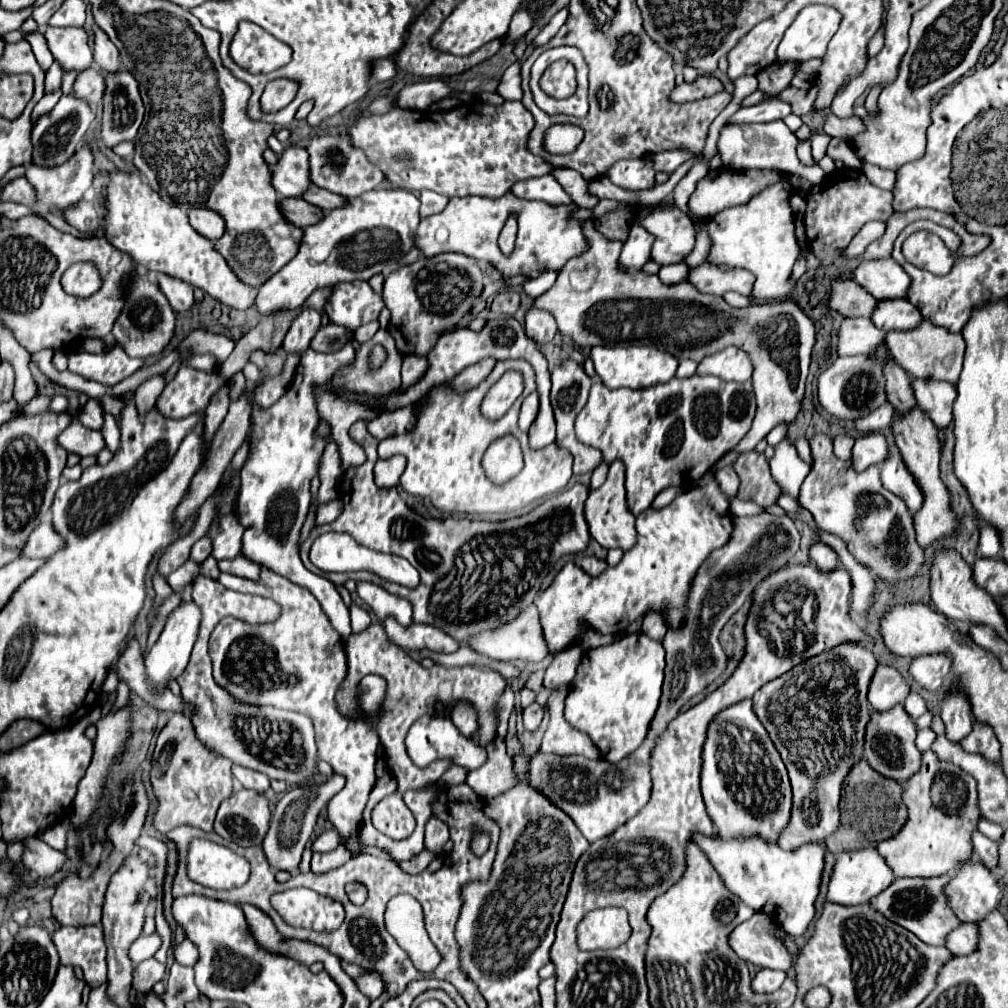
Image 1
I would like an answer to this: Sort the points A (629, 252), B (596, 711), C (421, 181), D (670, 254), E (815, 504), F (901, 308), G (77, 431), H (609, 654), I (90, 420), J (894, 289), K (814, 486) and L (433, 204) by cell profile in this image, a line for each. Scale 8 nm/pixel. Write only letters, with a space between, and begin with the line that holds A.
A
B H
C
D
E K
F
G
I
J
L

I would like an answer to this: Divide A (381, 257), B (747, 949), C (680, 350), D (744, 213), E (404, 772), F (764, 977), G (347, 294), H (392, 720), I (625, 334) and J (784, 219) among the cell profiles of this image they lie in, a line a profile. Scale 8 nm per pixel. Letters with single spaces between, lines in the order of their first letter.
A
B
C I
D J
E H
F
G

